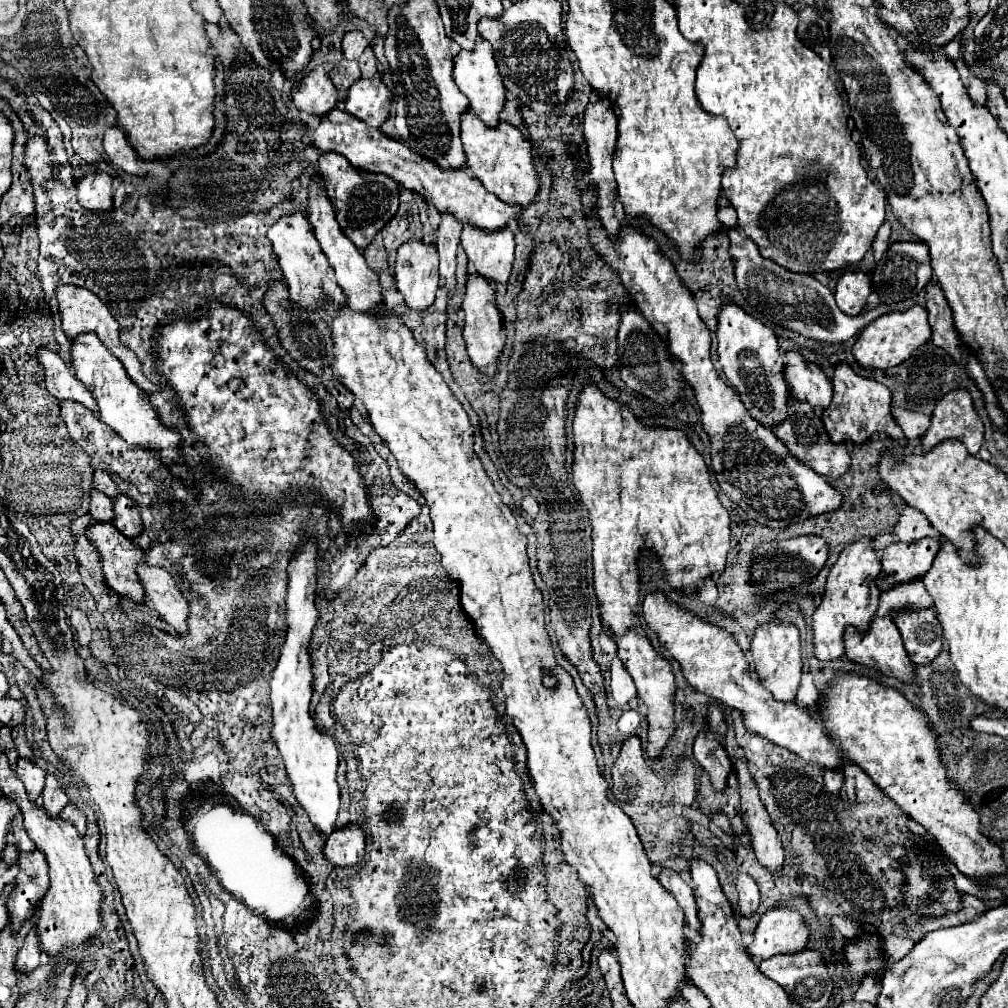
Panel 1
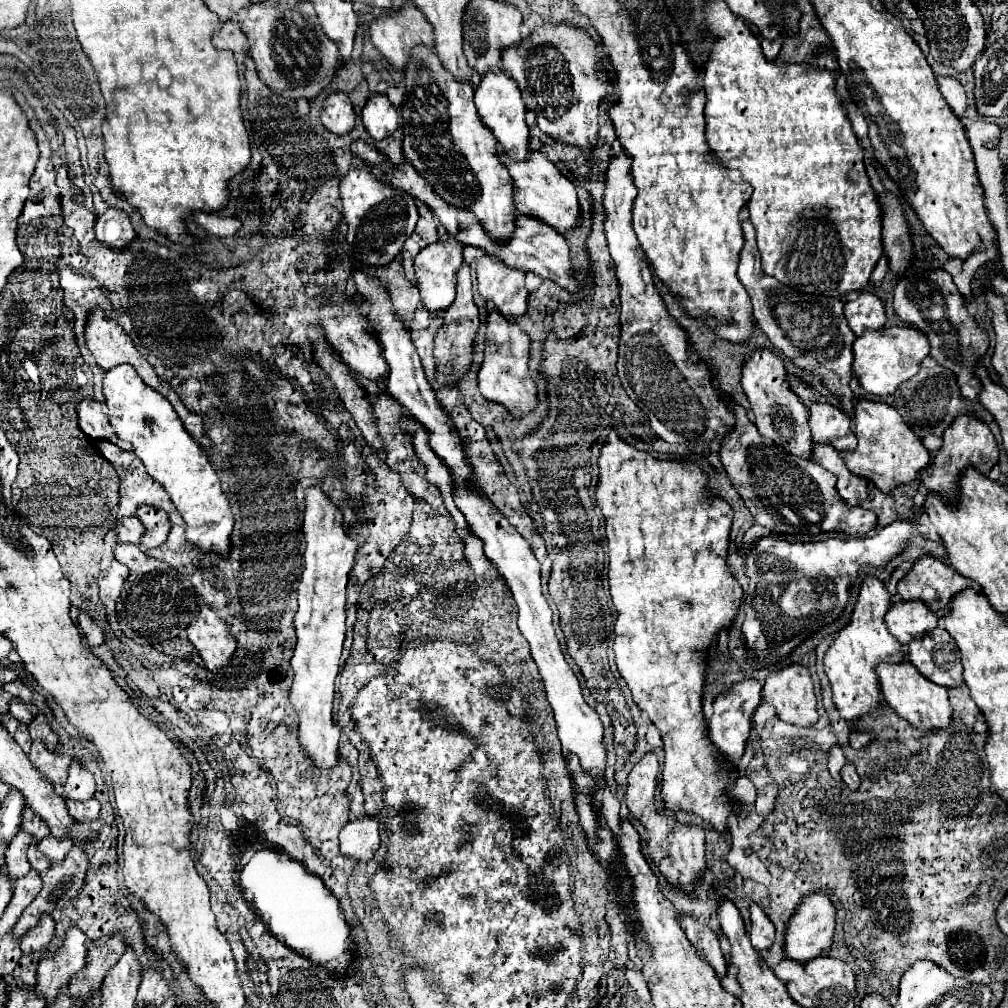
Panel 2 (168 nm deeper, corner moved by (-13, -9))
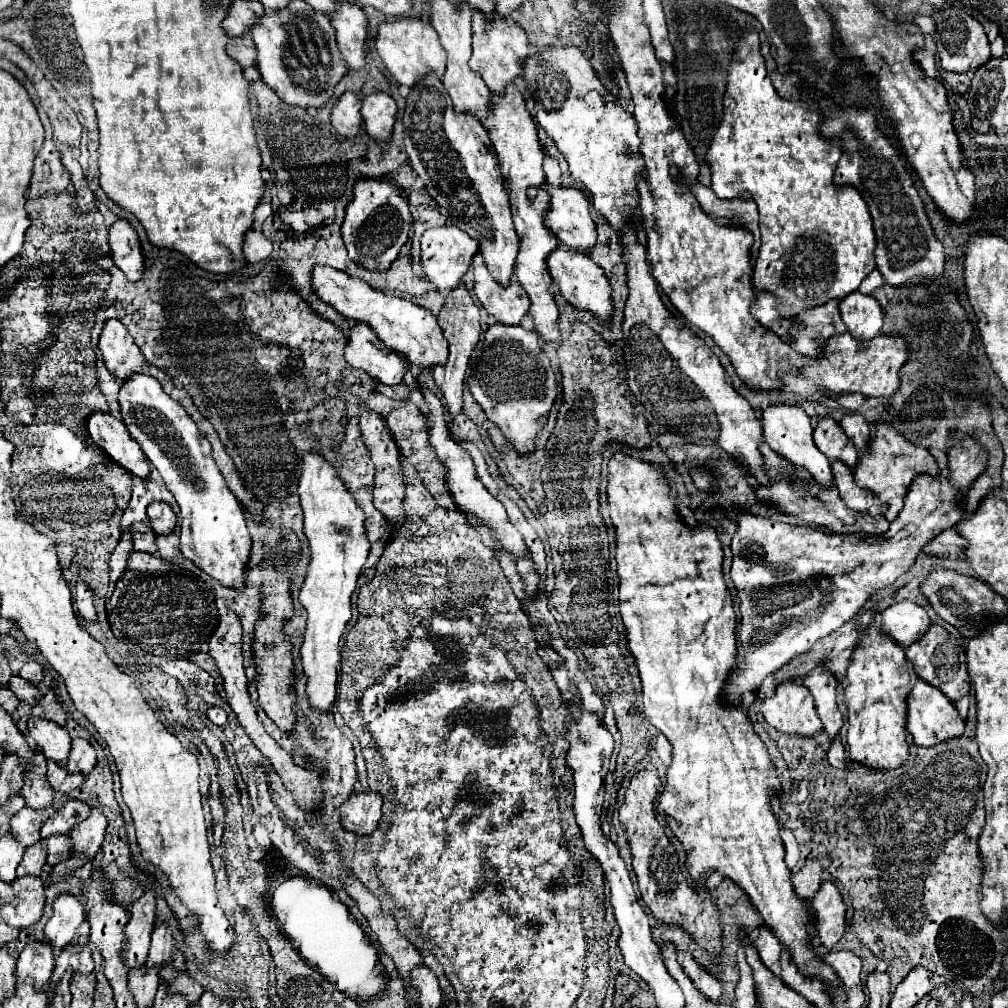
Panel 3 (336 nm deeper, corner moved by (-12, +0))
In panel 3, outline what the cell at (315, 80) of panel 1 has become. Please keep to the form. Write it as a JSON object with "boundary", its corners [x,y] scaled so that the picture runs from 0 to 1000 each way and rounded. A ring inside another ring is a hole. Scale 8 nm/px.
{"boundary":[[[350,91],[338,93],[328,107],[328,125],[338,135],[350,137],[356,131],[358,121],[360,121],[356,109],[358,109],[358,101]]]}

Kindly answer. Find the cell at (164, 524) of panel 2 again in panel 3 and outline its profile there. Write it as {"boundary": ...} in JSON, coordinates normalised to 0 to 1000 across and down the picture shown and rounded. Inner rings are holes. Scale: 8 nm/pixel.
{"boundary":[[[150,498],[150,502],[146,504],[146,512],[148,512],[148,518],[156,532],[168,530],[176,518],[176,512],[166,498]]]}

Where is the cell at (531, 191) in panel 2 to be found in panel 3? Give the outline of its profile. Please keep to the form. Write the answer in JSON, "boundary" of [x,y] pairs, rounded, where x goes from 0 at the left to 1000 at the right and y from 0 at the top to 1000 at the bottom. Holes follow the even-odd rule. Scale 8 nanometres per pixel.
{"boundary":[[[543,179],[539,181],[539,188],[547,192],[547,204],[539,214],[543,226],[551,230],[555,240],[563,246],[584,250],[590,244],[592,230],[584,212],[582,194],[572,187],[549,185]]]}

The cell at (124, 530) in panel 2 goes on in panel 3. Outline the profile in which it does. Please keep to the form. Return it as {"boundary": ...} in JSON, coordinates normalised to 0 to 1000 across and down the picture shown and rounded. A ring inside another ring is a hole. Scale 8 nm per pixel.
{"boundary":[[[136,518],[134,522],[130,522],[130,534],[132,534],[132,544],[140,546],[140,548],[148,548],[154,550],[156,542],[154,542],[154,530],[150,526],[148,518]]]}

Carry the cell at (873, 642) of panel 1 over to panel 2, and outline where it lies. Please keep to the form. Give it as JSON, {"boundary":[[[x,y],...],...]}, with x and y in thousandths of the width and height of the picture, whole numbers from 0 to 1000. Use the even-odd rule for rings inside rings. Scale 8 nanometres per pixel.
{"boundary":[[[875,658],[871,664],[873,680],[877,695],[891,707],[891,711],[899,713],[905,721],[913,725],[935,725],[944,717],[944,699],[940,695],[940,684],[933,682],[921,674],[917,674],[903,658],[883,660]]]}

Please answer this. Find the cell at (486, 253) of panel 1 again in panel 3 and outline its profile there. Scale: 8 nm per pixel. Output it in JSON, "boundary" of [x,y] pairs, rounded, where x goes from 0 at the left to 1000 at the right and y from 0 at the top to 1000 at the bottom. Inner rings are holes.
{"boundary":[[[481,262],[469,264],[469,270],[469,290],[483,312],[487,312],[497,321],[515,321],[519,312],[525,308],[523,290],[515,284],[515,280],[507,280],[507,284],[495,284],[495,280],[487,276]]]}

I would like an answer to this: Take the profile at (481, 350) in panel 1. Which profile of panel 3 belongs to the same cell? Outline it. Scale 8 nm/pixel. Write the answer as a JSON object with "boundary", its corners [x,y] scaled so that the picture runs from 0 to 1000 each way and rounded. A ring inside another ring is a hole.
{"boundary":[[[489,321],[481,329],[481,341],[475,345],[475,357],[469,357],[465,387],[483,415],[491,419],[515,448],[529,446],[531,431],[541,423],[543,411],[553,393],[551,371],[545,355],[535,343],[535,331],[519,327],[517,323]]]}

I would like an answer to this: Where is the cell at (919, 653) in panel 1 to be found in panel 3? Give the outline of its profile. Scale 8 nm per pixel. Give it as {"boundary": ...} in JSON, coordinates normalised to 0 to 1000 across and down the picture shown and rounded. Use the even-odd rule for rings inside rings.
{"boundary":[[[926,621],[918,629],[918,633],[914,633],[914,637],[900,641],[898,649],[900,649],[900,655],[908,659],[910,671],[916,673],[918,677],[922,677],[924,681],[936,685],[936,688],[943,696],[961,688],[961,671],[959,671],[959,665],[957,665],[957,647],[951,641],[949,633],[945,633],[939,625],[934,625],[934,621]]]}

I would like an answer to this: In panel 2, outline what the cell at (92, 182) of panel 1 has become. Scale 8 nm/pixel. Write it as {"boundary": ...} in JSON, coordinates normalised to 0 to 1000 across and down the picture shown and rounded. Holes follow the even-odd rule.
{"boundary":[[[107,207],[101,215],[95,217],[93,227],[95,237],[113,249],[123,249],[135,235],[127,213],[119,207]]]}

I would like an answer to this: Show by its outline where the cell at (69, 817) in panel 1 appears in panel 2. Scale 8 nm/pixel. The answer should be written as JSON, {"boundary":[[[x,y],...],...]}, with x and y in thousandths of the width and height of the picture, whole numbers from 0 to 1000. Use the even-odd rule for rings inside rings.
{"boundary":[[[87,793],[85,797],[81,795],[65,795],[67,807],[77,813],[77,814],[93,814],[99,807],[99,795],[97,793]]]}

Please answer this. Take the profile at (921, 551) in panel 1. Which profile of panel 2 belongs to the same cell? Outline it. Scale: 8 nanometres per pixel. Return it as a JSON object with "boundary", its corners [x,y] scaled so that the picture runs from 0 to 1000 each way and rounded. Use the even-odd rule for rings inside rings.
{"boundary":[[[915,553],[905,566],[891,578],[891,588],[897,596],[915,596],[931,610],[940,610],[940,598],[956,584],[966,584],[974,588],[970,578],[952,572],[944,563],[937,561],[929,553]]]}

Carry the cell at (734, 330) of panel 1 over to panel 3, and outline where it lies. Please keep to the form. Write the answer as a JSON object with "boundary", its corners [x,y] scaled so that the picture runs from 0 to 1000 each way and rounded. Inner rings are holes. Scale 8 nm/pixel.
{"boundary":[[[767,401],[763,405],[759,405],[755,409],[755,423],[757,423],[757,437],[775,452],[779,452],[783,458],[801,464],[807,474],[816,480],[816,482],[824,482],[826,478],[826,470],[824,470],[824,460],[820,458],[820,454],[816,454],[816,450],[813,450],[805,431],[807,431],[807,423],[805,423],[805,415],[801,413],[801,409],[795,403],[781,403],[781,401]]]}

